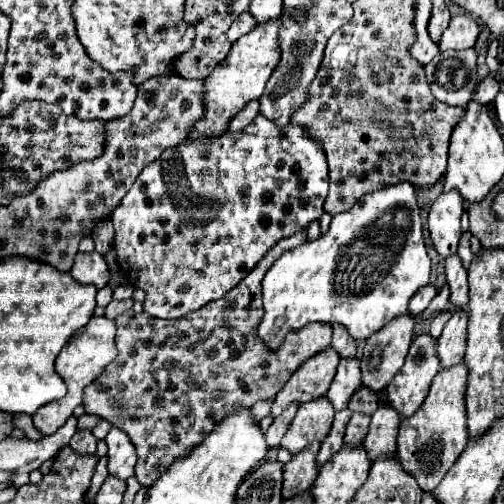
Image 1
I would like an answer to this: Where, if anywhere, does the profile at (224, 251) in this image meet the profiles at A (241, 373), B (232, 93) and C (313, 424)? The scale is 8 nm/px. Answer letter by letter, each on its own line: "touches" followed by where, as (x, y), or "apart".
A: touches (228, 289)
B: touches (207, 137)
C: apart

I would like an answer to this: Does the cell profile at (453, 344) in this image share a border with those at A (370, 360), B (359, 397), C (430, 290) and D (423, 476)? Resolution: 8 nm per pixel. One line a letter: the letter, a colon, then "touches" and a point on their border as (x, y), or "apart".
A: apart
B: apart
C: apart
D: touches (452, 366)

